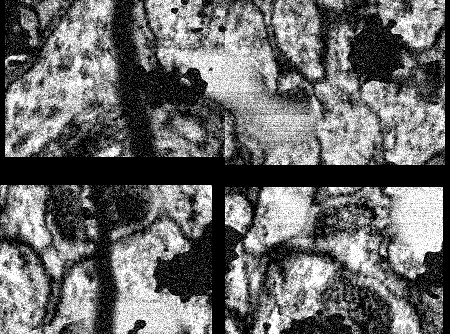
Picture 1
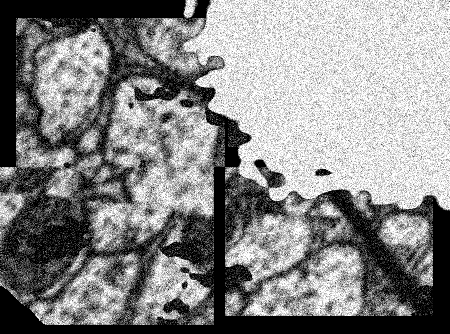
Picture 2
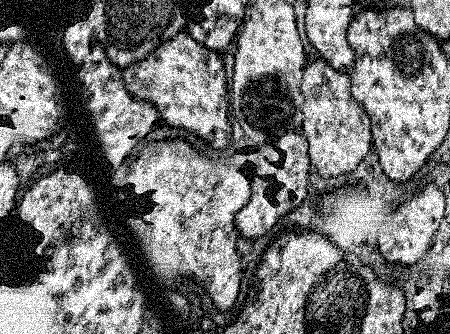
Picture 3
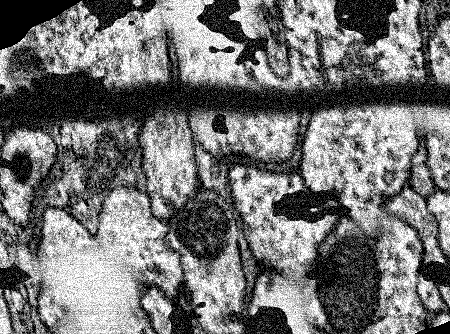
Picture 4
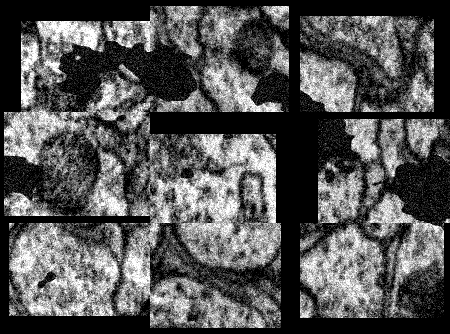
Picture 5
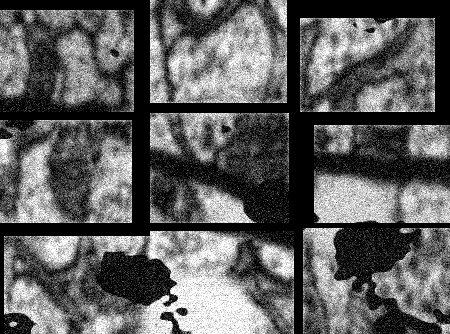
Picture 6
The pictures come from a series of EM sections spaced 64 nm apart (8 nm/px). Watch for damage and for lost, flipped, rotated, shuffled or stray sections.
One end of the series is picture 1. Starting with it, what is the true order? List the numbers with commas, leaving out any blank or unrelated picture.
1, 6, 2, 3, 5, 4

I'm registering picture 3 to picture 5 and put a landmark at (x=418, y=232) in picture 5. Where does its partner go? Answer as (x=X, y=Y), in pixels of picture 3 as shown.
(x=254, y=38)

